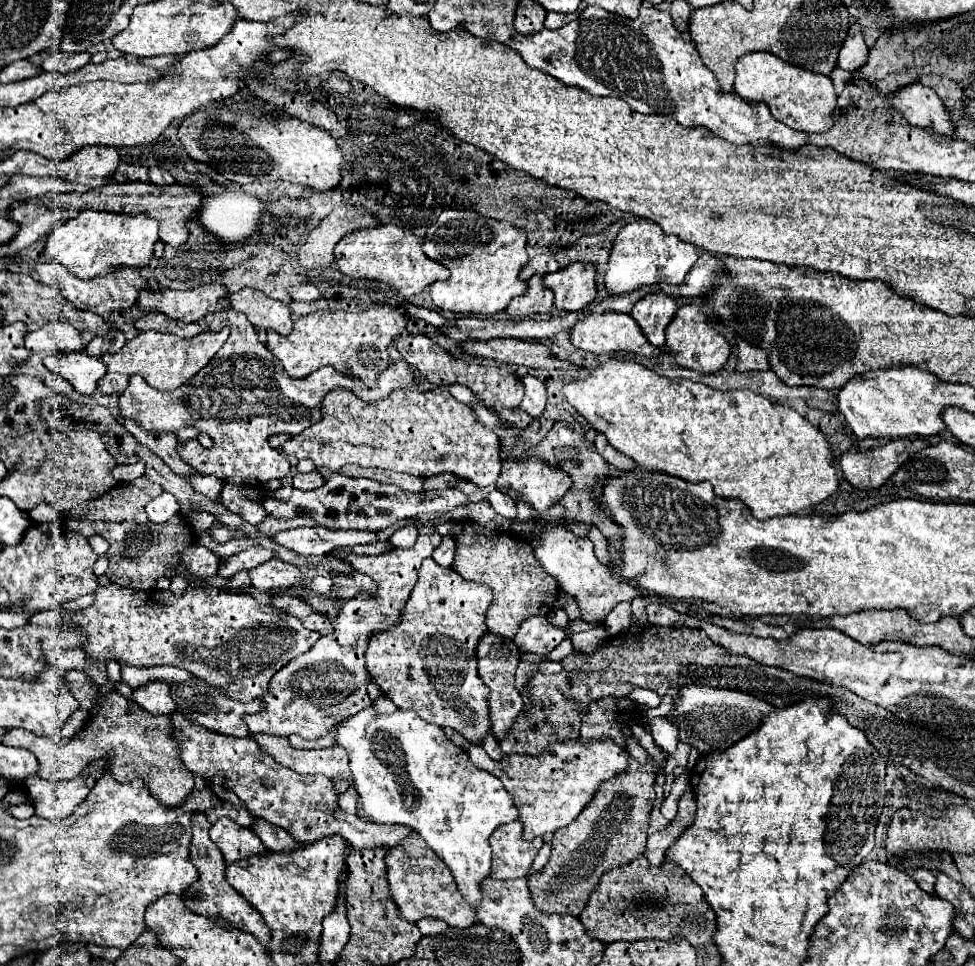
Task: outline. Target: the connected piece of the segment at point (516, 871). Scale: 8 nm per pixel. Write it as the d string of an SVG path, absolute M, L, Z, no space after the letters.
M511 822L511 824L503 824L501 828L497 828L491 836L491 846L493 846L493 872L491 878L523 878L529 874L529 868L533 866L533 860L539 852L539 848L543 846L543 838L537 840L523 840L521 838L521 824L519 822Z

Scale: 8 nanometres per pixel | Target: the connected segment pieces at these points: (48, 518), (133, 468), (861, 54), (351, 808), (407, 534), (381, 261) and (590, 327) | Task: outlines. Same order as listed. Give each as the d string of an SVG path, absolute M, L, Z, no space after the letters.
M39 502L33 512L29 510L29 516L31 516L33 520L37 520L37 522L53 522L53 520L59 518L59 512L57 512L55 508L51 508L49 504Z
M142 462L134 464L119 464L111 472L113 478L121 482L130 482L138 477L141 477L145 472L145 465Z
M853 22L847 32L845 44L839 52L837 66L841 66L847 72L857 72L857 68L861 68L861 64L865 64L867 56L869 56L869 48L863 38L863 26L859 22Z
M349 789L345 794L339 797L338 804L341 810L347 814L356 815L357 812L357 801L356 801L356 790Z
M403 526L403 528L399 528L391 538L389 538L389 542L393 544L393 546L401 546L401 548L409 548L415 540L417 540L417 528L415 526Z
M381 224L375 228L349 232L335 246L335 260L343 274L353 278L381 280L397 288L405 298L419 294L423 288L437 280L449 278L449 270L441 262L425 256L425 252L421 250L421 238L395 224Z
M605 312L605 314L591 314L579 320L573 330L571 330L571 342L575 348L581 348L585 352L593 354L609 354L609 352L633 352L639 356L659 356L661 348L653 346L649 340L645 340L645 334L637 326L637 322L629 314L619 314L619 312Z

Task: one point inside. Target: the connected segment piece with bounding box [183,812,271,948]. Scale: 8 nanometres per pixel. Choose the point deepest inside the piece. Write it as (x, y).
(211, 896)

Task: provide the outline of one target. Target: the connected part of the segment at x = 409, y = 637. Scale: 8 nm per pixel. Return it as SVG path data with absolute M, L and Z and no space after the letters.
M425 558L419 570L419 580L401 610L401 620L391 630L377 632L367 648L367 670L373 682L381 688L383 696L393 700L401 710L413 710L429 724L441 728L449 726L465 736L473 746L483 746L483 738L491 730L489 720L489 688L477 672L477 646L489 632L485 612L489 610L495 594L489 586L463 580L453 568L443 568L435 560Z

